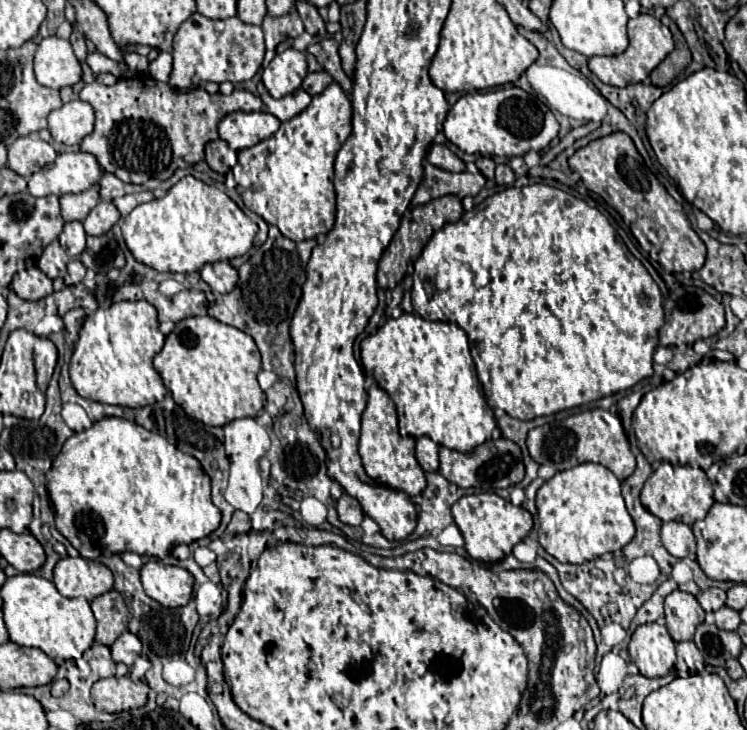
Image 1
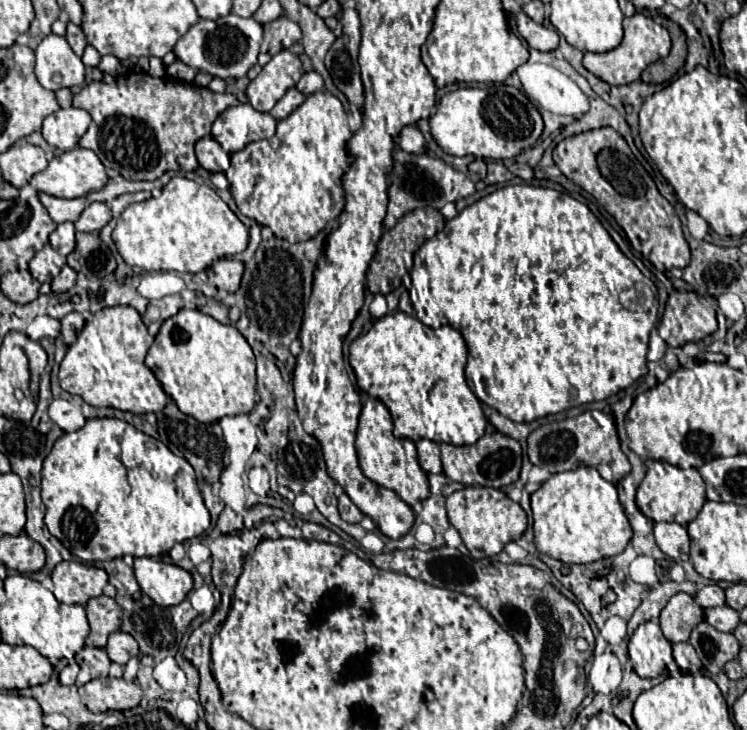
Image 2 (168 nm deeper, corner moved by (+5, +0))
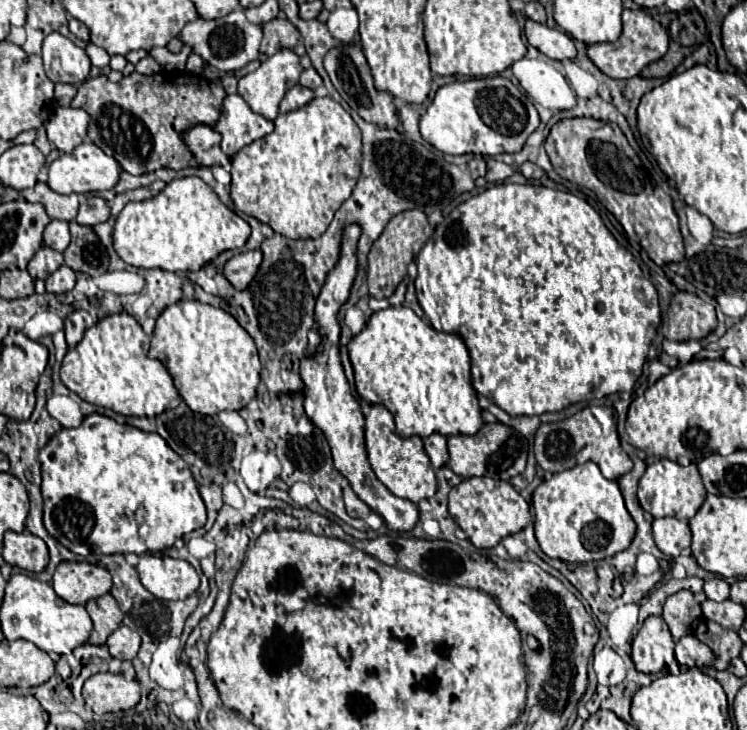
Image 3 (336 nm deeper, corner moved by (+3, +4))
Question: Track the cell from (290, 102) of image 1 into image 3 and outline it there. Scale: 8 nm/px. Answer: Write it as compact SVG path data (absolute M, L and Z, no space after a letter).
M297 84L297 86L293 86L293 88L285 94L285 98L281 100L279 112L285 114L285 112L291 112L291 110L297 110L297 108L305 106L311 98L313 98L313 90L309 90L309 88L305 88L305 86Z

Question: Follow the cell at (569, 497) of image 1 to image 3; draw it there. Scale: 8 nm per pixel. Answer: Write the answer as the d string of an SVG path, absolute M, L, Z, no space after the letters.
M593 462L557 472L549 480L543 480L533 492L533 508L535 536L549 558L565 562L603 560L629 548L635 536L635 522L625 508L619 484L607 480Z

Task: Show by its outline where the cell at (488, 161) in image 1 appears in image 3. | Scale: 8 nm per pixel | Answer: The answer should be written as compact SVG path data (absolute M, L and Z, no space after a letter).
M475 156L468 163L469 170L473 174L473 178L477 179L479 177L484 177L487 172L486 162L482 156Z

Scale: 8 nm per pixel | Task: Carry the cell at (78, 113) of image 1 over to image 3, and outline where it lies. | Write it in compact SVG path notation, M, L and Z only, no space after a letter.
M57 106L45 122L45 128L59 152L71 152L87 138L87 124L89 116L81 108Z

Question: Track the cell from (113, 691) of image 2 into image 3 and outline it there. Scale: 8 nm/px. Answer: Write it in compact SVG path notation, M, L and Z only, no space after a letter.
M105 672L91 676L83 684L83 698L95 714L107 714L133 708L141 698L141 690L135 680L129 682L123 674Z

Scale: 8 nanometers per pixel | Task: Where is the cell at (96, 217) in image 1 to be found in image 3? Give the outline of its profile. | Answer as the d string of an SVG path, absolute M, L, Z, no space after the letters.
M83 196L81 198L81 206L79 206L79 214L77 214L77 222L83 226L95 226L101 222L107 222L109 218L109 206L103 198L99 196Z

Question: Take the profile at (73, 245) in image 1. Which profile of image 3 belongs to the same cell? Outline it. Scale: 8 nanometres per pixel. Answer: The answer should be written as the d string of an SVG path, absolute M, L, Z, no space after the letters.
M51 220L43 232L43 242L49 248L55 248L59 252L63 252L69 242L71 242L71 234L69 234L69 224L65 220Z

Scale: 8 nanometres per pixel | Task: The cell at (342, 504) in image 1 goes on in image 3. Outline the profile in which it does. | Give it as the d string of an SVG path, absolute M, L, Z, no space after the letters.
M345 488L345 490L343 490L343 498L345 498L347 514L349 514L351 518L363 518L363 520L365 520L365 518L371 514L369 506L367 506L365 502L361 502L351 488Z

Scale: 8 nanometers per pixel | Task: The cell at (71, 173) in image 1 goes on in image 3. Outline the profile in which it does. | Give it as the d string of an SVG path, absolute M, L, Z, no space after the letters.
M83 142L79 144L73 152L63 152L57 160L53 160L49 164L49 178L47 178L47 184L59 192L59 194L83 194L83 192L103 192L103 190L109 190L117 184L119 180L119 174L121 174L121 168L117 164L115 158L107 156L99 146L95 146L93 142Z

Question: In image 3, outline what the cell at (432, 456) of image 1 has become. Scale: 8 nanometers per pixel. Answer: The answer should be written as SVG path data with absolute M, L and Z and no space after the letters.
M431 434L423 440L423 444L425 444L425 452L427 452L433 468L445 466L447 458L449 458L447 456L447 438L441 434Z

